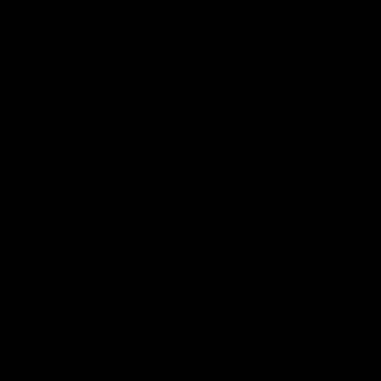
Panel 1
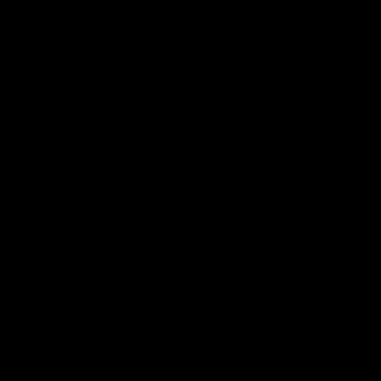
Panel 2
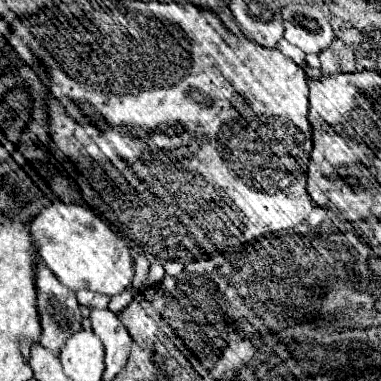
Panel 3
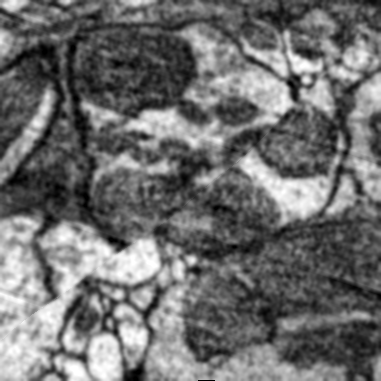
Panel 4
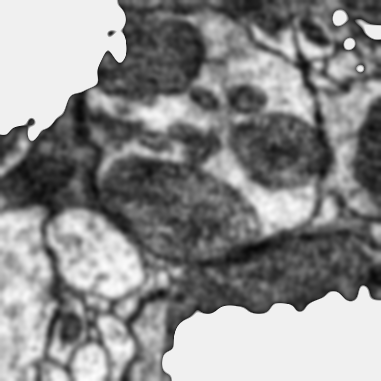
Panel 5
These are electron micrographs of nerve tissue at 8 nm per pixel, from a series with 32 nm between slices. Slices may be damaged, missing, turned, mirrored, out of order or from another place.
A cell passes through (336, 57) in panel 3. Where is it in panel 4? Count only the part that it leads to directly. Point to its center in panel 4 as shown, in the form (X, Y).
(357, 57)

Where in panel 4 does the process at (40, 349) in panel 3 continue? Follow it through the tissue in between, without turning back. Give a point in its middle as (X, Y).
(73, 370)

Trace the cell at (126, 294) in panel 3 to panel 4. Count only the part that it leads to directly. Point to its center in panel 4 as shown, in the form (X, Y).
(144, 297)

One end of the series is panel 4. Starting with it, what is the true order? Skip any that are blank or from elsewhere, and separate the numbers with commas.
4, 5, 3

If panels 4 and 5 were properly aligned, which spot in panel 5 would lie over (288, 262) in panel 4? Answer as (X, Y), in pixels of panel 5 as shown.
(275, 275)

